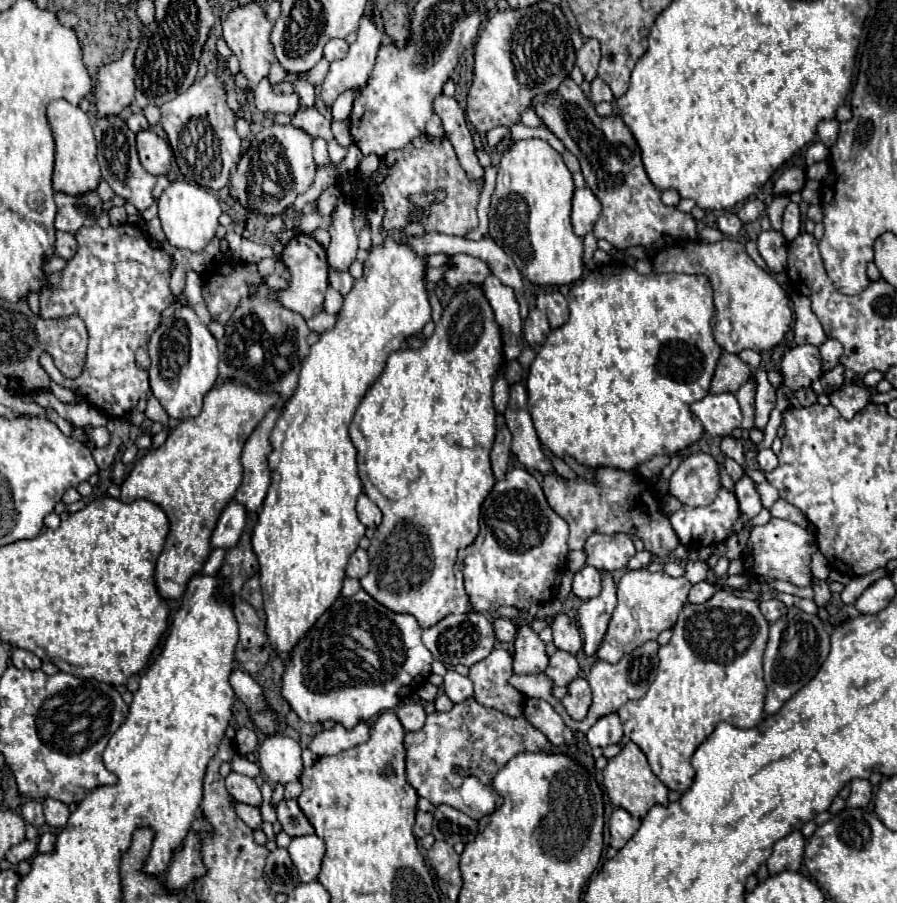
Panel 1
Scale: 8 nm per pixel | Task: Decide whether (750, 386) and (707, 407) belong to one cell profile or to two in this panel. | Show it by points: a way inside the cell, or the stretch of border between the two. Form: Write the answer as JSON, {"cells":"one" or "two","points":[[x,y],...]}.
{"cells":"two","points":[[736,395],[743,416],[743,420],[741,426],[739,427],[739,430]]}

